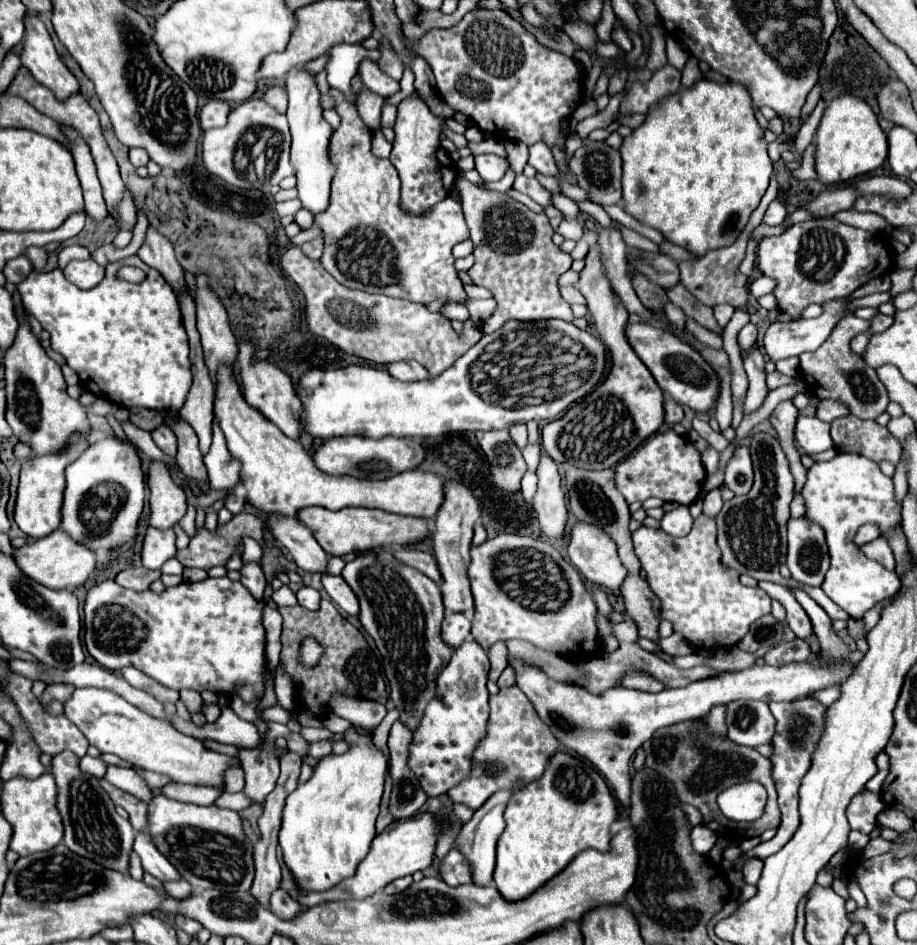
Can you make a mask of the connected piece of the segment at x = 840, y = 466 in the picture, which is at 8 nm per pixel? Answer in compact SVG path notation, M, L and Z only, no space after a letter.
M839 453L827 463L813 463L807 471L807 481L801 493L805 497L807 515L811 521L819 523L827 535L831 569L827 571L821 588L849 617L861 619L875 603L895 595L899 589L897 575L867 559L853 543L855 531L865 523L875 523L883 537L901 525L901 505L895 501L893 481L881 473L875 461L859 453Z

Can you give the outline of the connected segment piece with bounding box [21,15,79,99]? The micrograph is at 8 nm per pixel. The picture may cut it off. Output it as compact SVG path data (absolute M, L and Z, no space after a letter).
M37 15L25 17L25 37L21 63L31 69L33 77L49 87L55 97L69 97L79 91L79 83L67 65L59 59L55 45L47 33L47 27Z

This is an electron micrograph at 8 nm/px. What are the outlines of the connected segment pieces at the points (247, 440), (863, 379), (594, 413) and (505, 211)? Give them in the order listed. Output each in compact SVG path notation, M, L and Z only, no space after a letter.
M223 367L217 373L217 381L219 383L217 383L217 393L215 393L215 415L219 417L219 423L221 423L221 429L227 437L227 447L229 447L231 455L243 463L241 479L247 489L247 499L257 509L261 509L265 513L277 511L277 513L285 513L285 515L295 515L303 507L321 505L327 509L371 507L371 509L383 509L383 511L397 513L397 515L429 517L429 519L437 515L437 511L443 503L443 479L439 475L415 469L415 471L403 471L403 473L393 475L383 481L371 481L371 479L357 479L357 477L349 477L349 475L337 477L337 475L323 473L321 469L315 467L313 457L303 449L303 445L299 441L285 437L285 433L281 433L281 429L277 429L273 423L265 421L265 417L261 417L261 413L257 413L257 409L251 409L247 405L247 401L239 393L239 385L233 377L233 369Z
M847 315L837 323L837 329L833 329L833 333L829 335L829 339L813 353L803 353L799 355L801 359L801 377L807 385L807 391L821 399L833 399L833 401L841 401L843 405L847 405L849 413L859 417L859 419L875 419L879 417L887 405L889 405L889 397L887 397L887 389L885 385L879 381L877 373L865 365L865 361L855 355L849 347L849 341L867 331L869 329L869 321L863 321L855 315Z
M597 243L589 247L585 257L579 291L587 299L587 307L603 343L609 349L613 367L607 379L597 385L593 393L573 403L565 415L541 429L541 447L557 463L571 463L581 469L607 469L615 467L663 425L663 391L655 385L653 375L649 369L645 369L643 361L635 355L625 339L623 329L629 313L625 305L621 305L621 299L617 299L617 293L613 293L605 277L605 269L601 269Z
M465 177L457 179L457 189L463 199L463 213L469 227L469 239L473 241L475 263L469 269L469 277L475 285L491 291L497 301L495 313L483 321L481 331L493 333L505 321L539 321L539 319L563 319L573 321L571 305L559 293L559 277L571 267L573 259L561 253L553 245L553 227L543 213L533 213L523 203L511 199L507 193L487 191Z

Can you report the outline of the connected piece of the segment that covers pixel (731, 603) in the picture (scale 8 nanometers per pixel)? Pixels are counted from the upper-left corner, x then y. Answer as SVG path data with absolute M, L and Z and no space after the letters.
M703 513L695 519L693 529L687 537L673 537L673 535L667 535L663 529L639 527L633 533L633 545L635 545L635 555L639 557L641 567L647 573L647 583L661 601L661 619L671 621L673 631L681 633L697 649L733 647L735 643L741 641L741 637L745 637L753 621L771 613L769 595L761 591L759 587L741 585L739 573L735 569L729 569L721 561L721 549L717 547L715 521Z

